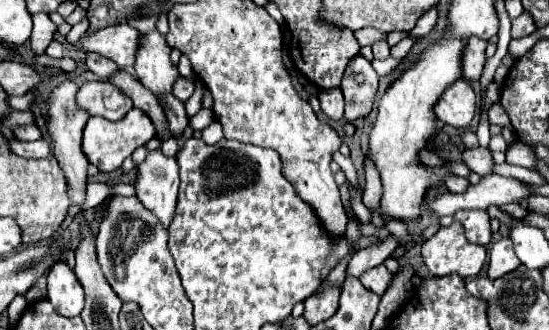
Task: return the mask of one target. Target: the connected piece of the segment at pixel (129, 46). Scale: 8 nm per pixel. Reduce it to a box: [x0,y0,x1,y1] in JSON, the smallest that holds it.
[76,24,140,68]

